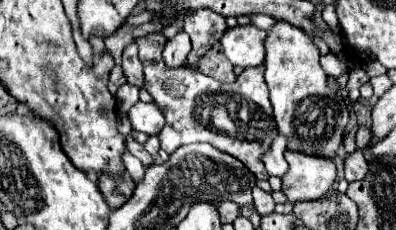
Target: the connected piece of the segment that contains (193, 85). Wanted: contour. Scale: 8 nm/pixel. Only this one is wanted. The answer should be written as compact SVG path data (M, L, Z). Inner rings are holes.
M148 34L136 40L138 44L138 56L144 64L144 76L146 76L146 90L162 110L166 124L160 130L160 148L172 154L182 144L192 142L208 142L216 146L218 150L224 150L238 158L242 164L246 164L256 178L268 180L268 172L262 164L262 154L268 150L270 142L276 138L276 122L272 116L272 106L268 100L268 88L264 82L264 66L246 68L236 82L232 84L220 84L218 80L212 80L204 76L202 72L186 72L182 68L172 70L162 60L162 50L166 44L164 34ZM224 106L234 132L222 132L214 128L212 124L212 110Z

